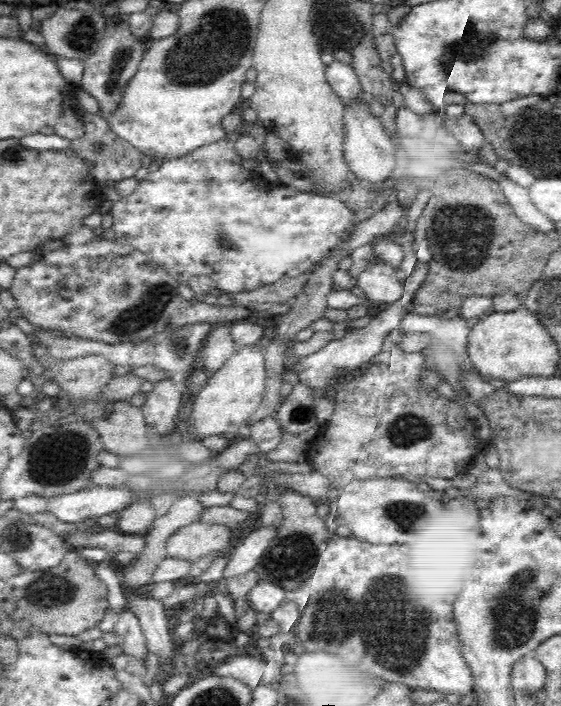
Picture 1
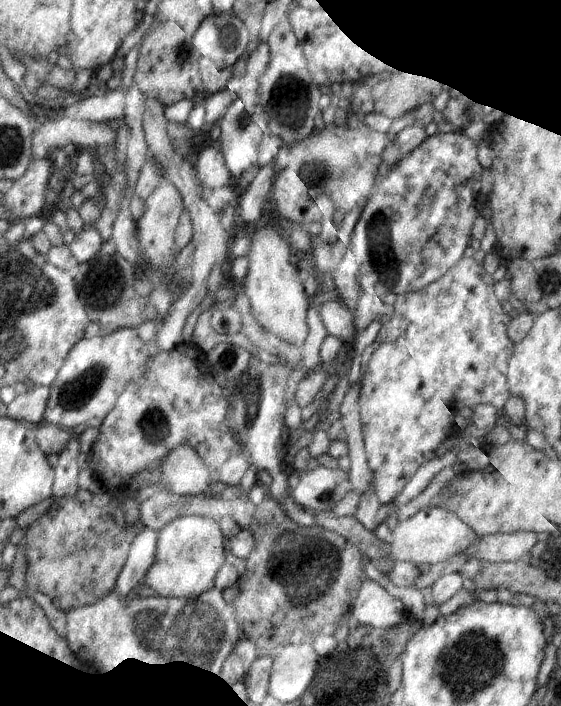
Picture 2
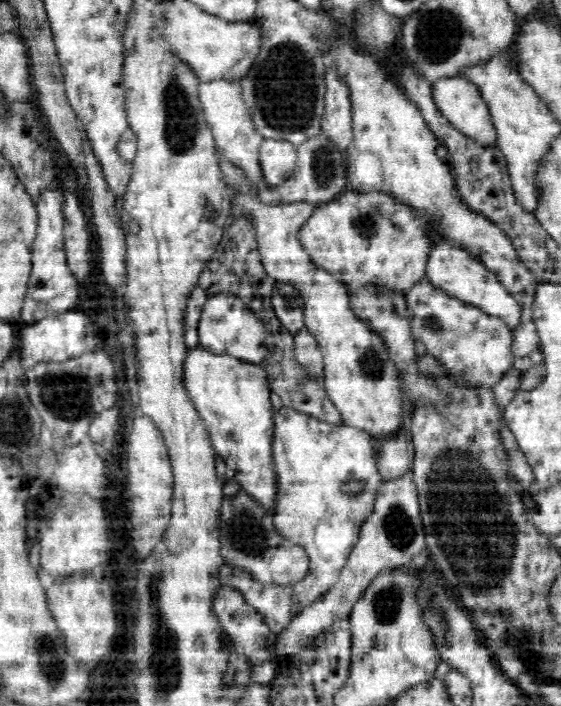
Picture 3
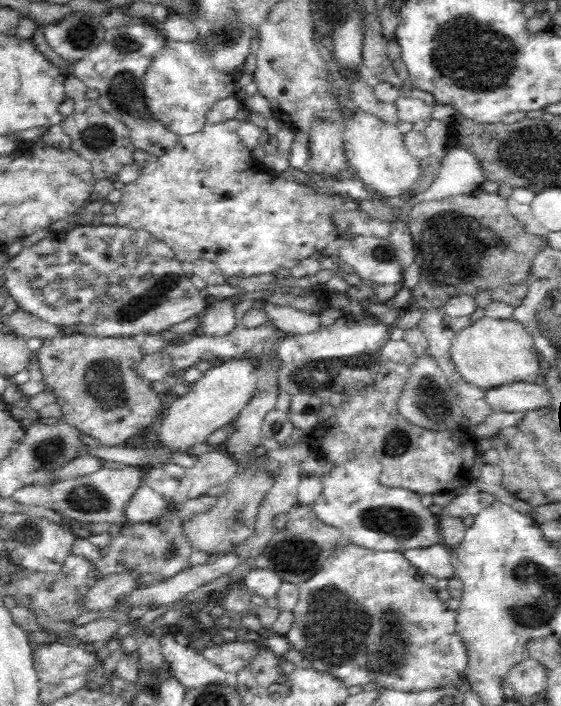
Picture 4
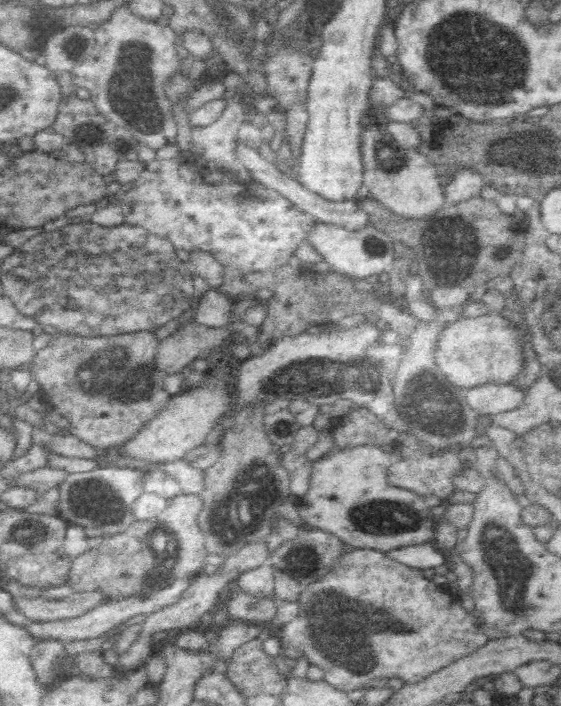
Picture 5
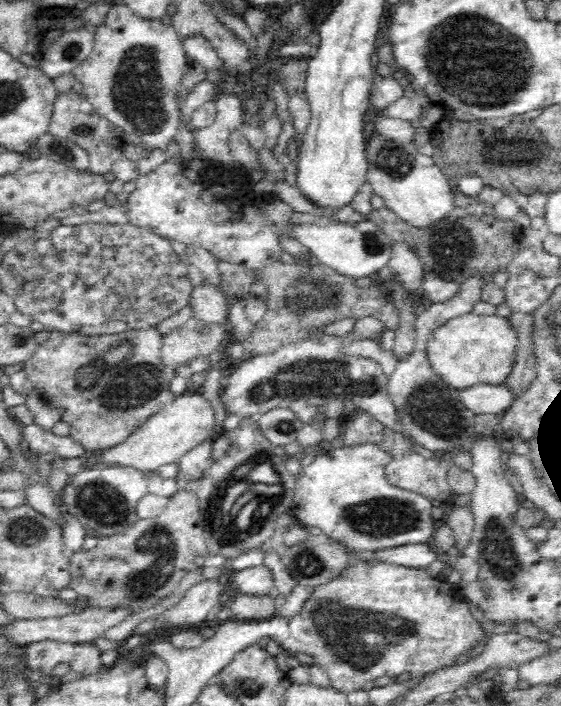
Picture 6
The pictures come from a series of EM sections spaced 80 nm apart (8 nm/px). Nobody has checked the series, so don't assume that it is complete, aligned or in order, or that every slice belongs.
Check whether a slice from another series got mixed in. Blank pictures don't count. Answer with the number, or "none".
3

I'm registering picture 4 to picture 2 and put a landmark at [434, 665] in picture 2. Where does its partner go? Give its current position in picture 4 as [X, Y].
[488, 85]

